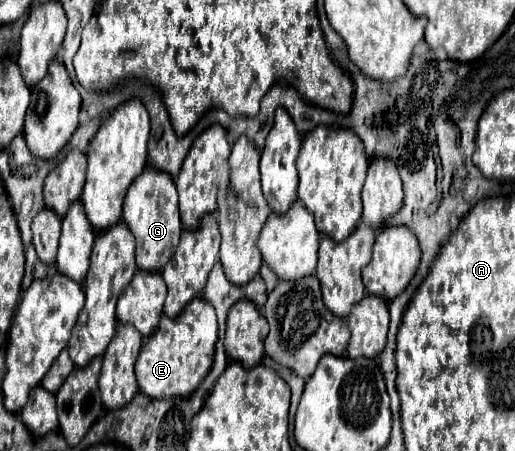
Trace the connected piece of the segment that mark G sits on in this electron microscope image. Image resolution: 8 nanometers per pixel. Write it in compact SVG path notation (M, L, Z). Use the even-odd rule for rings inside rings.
M147 166L131 184L127 192L127 200L123 202L123 222L131 228L135 240L137 240L137 268L149 270L149 272L161 272L163 264L171 258L171 252L175 252L175 244L179 244L181 234L181 220L179 220L179 208L177 208L177 190L173 184L173 178L157 170L153 166ZM167 198L167 206L161 210L159 200Z

